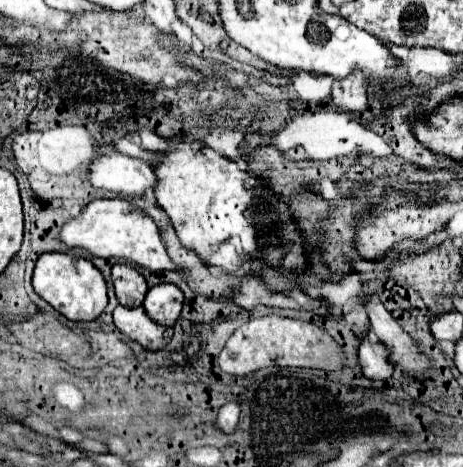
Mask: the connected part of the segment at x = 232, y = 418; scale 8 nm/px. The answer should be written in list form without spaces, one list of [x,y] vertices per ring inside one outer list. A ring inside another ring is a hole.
[[[227,402],[221,410],[219,410],[219,418],[217,418],[217,428],[231,434],[235,430],[239,422],[239,404],[237,402]]]

